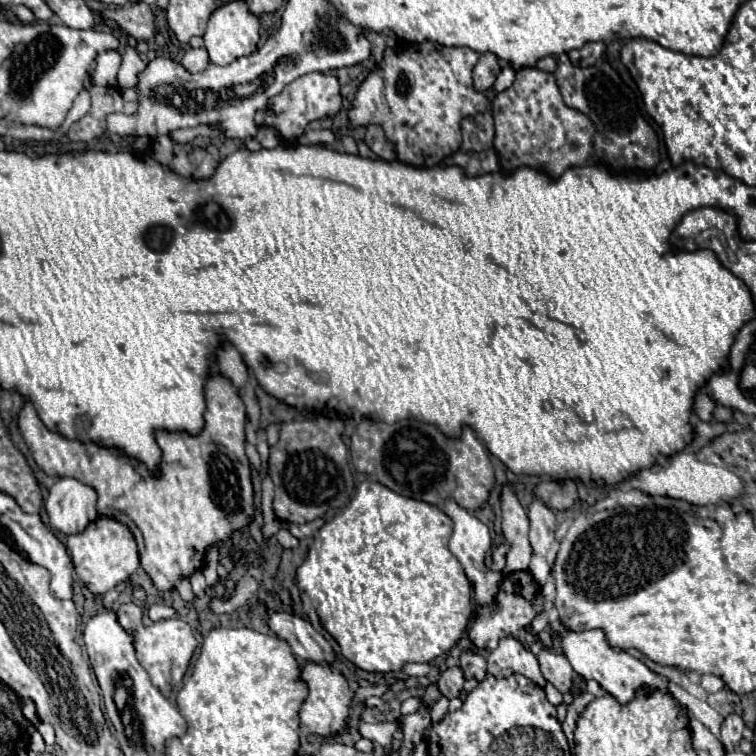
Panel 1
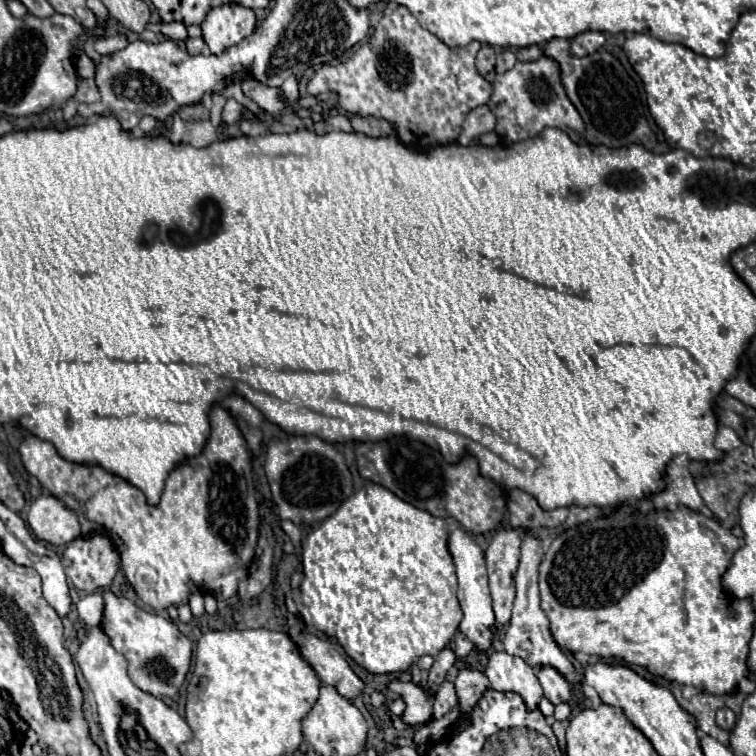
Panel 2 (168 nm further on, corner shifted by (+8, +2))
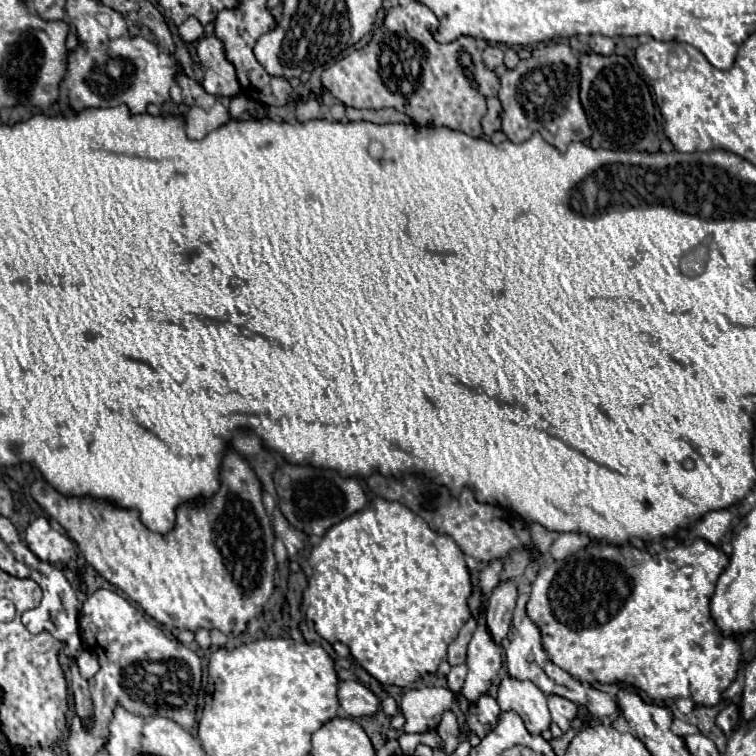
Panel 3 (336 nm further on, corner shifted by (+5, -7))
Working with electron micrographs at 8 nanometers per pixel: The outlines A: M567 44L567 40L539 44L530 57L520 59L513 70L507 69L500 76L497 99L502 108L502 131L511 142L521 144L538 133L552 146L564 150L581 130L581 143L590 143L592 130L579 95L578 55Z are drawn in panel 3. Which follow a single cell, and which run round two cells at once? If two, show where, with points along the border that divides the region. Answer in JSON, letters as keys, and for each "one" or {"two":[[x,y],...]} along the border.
{"A":"one"}

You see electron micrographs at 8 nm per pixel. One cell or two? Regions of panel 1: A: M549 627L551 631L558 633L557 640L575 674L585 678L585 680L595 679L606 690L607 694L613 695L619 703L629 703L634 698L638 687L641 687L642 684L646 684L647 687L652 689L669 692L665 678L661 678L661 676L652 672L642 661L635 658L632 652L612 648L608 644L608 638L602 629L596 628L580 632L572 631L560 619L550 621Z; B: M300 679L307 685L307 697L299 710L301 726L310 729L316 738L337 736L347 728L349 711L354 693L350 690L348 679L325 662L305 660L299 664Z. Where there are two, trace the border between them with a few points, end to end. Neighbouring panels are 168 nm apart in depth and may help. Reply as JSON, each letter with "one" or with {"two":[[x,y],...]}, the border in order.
{"A":"one","B":"one"}

